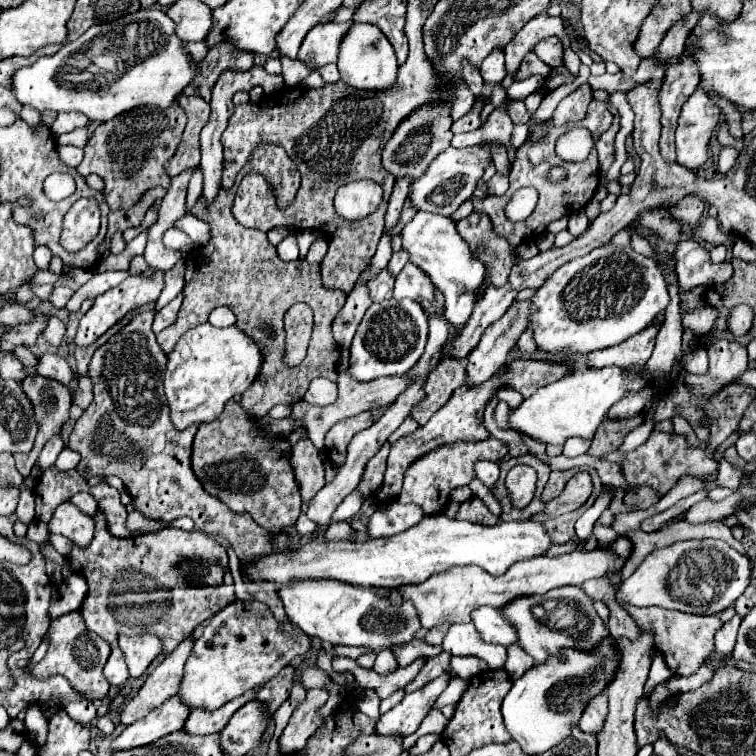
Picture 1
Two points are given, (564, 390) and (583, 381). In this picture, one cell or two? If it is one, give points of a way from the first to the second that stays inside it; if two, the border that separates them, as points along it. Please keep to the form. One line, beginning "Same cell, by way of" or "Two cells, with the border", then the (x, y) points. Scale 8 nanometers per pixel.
Same cell, by way of (573, 385)

